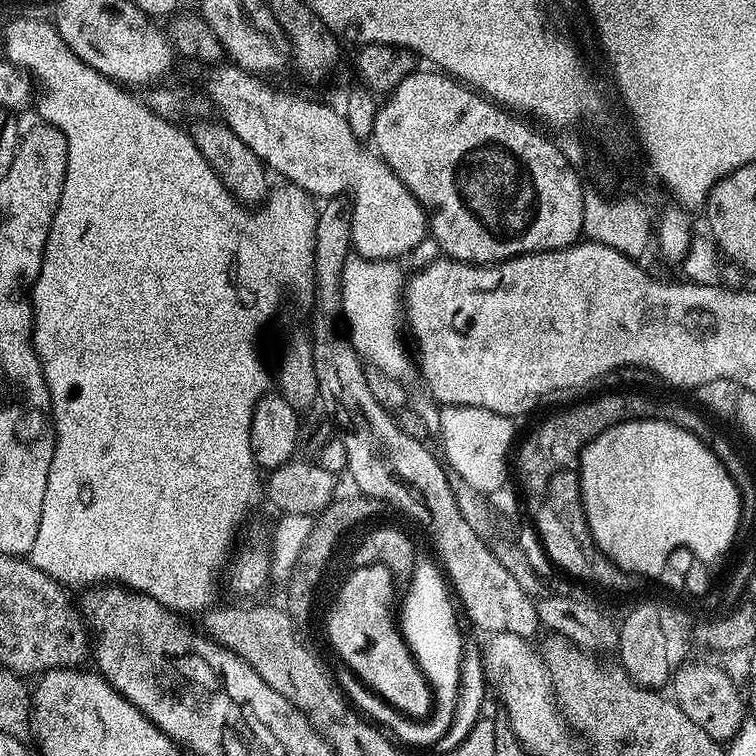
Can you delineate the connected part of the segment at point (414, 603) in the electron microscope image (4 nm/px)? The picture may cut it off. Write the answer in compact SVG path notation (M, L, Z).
M417 559L406 584L408 593L405 596L403 593L402 603L398 608L398 623L404 634L404 641L407 642L412 657L418 662L422 674L428 679L434 697L432 711L428 713L426 719L423 722L409 723L412 724L409 728L401 730L399 739L408 746L413 746L412 744L432 746L444 737L450 722L456 716L456 700L462 691L460 667L464 664L464 636L460 633L461 617L458 615L449 581L441 565L435 559L432 560Z

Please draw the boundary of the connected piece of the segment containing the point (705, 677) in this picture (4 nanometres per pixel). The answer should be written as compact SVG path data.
M686 662L673 669L670 676L671 699L682 709L688 718L719 744L730 742L744 723L746 704L739 687L732 684L730 678L716 673L711 663Z

